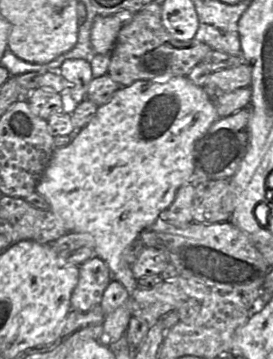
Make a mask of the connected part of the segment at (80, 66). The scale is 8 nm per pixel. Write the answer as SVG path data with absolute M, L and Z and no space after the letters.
M66 59L58 73L63 78L63 92L68 105L77 105L86 98L86 93L92 81L92 70L88 60Z

